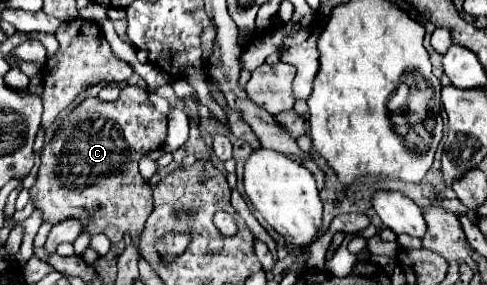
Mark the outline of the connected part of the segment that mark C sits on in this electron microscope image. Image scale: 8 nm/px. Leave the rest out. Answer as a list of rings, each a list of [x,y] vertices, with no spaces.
[[[124,87],[120,91],[120,99],[114,103],[102,103],[94,97],[84,99],[60,123],[60,133],[64,139],[52,139],[40,153],[42,163],[38,169],[38,179],[28,189],[28,193],[34,207],[42,211],[42,219],[50,225],[56,225],[64,219],[76,219],[76,211],[82,211],[82,217],[78,219],[84,227],[82,233],[104,233],[112,243],[118,243],[128,233],[132,243],[136,243],[154,207],[152,187],[138,173],[138,161],[146,153],[164,145],[166,123],[168,117],[156,111],[156,107],[148,99],[148,91],[142,87]]]

